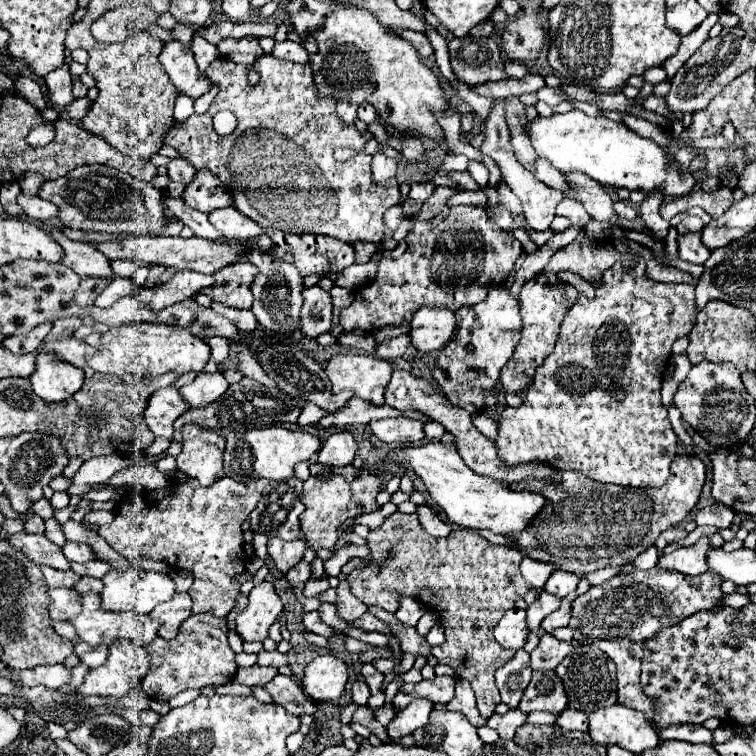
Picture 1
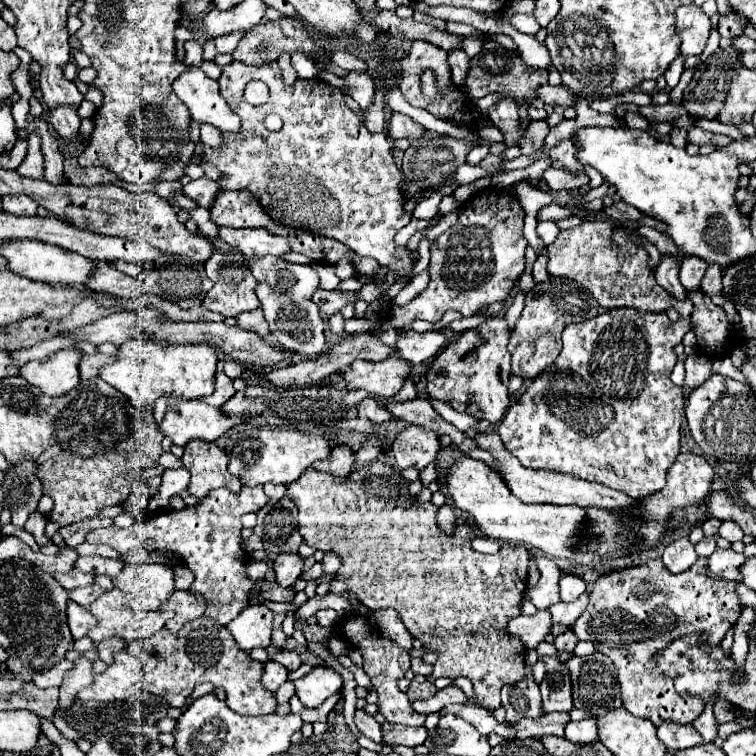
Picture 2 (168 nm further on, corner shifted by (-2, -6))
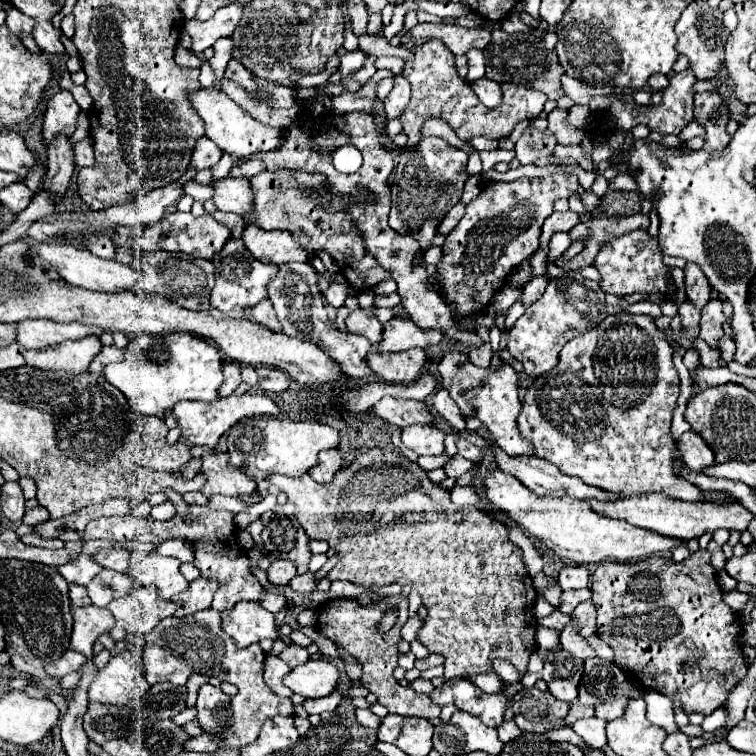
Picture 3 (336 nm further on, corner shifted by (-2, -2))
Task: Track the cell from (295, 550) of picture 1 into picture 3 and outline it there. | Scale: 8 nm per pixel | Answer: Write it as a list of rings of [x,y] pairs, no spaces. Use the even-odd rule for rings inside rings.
[[[276,560],[268,568],[268,580],[276,586],[280,584],[290,584],[290,580],[296,576],[296,566],[292,560]]]

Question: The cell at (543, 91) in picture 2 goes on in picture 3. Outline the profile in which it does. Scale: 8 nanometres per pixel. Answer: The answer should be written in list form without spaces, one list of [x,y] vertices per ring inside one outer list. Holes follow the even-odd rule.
[[[566,74],[562,76],[562,90],[568,98],[572,98],[574,104],[588,104],[588,100],[598,94],[590,86],[586,86],[586,84],[582,84],[576,78],[570,78]]]

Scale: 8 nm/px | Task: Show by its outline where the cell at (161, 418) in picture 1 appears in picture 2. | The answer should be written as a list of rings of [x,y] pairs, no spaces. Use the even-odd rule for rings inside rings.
[[[184,400],[168,406],[160,430],[164,436],[172,438],[174,444],[186,446],[190,440],[214,442],[246,418],[248,416],[228,416],[222,408],[208,406],[202,400]]]

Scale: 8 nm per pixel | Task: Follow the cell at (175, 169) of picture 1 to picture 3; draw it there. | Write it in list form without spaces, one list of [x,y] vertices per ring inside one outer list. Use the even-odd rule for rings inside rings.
[[[222,178],[212,182],[212,202],[222,212],[246,214],[252,208],[252,192],[246,178]]]

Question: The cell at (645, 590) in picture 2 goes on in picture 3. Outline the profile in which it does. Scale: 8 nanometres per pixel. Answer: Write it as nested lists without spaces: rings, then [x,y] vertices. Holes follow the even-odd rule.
[[[696,550],[688,560],[678,564],[664,556],[644,558],[636,564],[606,560],[592,574],[592,604],[598,614],[596,634],[614,650],[614,664],[636,676],[646,690],[680,702],[686,714],[712,714],[726,702],[728,690],[746,674],[744,658],[734,648],[734,638],[740,634],[740,618],[724,602],[716,578],[718,572],[710,564],[708,550]]]

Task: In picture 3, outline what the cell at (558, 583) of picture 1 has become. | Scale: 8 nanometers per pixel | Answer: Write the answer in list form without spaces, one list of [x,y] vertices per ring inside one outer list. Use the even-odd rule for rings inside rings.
[[[564,566],[558,574],[558,584],[562,590],[586,588],[590,580],[590,570],[586,566]]]

